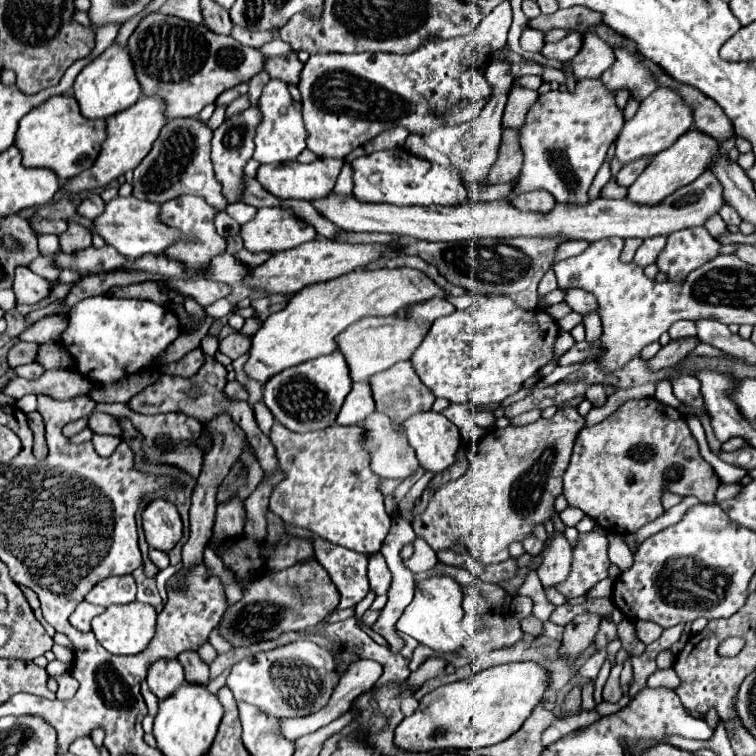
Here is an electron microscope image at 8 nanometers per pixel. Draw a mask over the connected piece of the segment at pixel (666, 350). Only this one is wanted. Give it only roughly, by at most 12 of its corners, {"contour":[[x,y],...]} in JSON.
{"contour":[[697,336],[671,340],[649,360],[651,370],[675,366],[691,354]]}

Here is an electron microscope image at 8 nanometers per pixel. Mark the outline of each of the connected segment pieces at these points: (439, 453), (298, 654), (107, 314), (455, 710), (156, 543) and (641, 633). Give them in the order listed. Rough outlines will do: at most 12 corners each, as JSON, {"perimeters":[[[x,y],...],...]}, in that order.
{"perimeters":[[[433,410],[403,422],[425,470],[443,472],[461,444],[457,426]],[[299,640],[237,662],[235,700],[279,718],[331,698],[333,654]],[[89,296],[63,334],[75,370],[145,370],[179,318],[151,300]],[[499,664],[425,694],[395,730],[405,750],[483,748],[551,684]],[[155,498],[143,510],[149,546],[169,552],[183,536],[171,502]],[[639,620],[637,636],[645,644],[655,642],[663,632],[655,622]]]}

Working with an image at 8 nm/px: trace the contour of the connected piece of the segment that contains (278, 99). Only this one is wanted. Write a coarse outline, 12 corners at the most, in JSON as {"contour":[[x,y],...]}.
{"contour":[[271,78],[253,160],[283,164],[305,150],[301,104]]}

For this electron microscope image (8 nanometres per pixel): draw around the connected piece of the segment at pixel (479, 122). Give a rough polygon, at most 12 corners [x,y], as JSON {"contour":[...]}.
{"contour":[[511,62],[485,70],[491,98],[481,114],[425,136],[461,172],[485,184],[501,144],[513,84]]}

